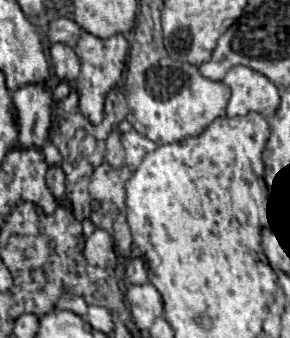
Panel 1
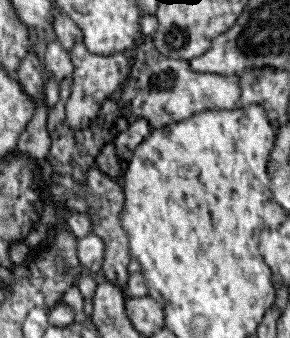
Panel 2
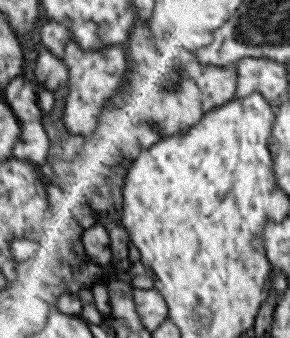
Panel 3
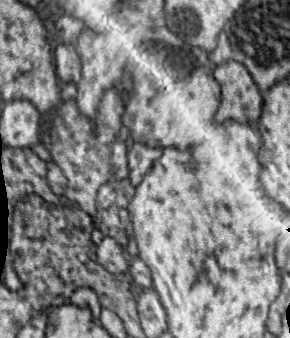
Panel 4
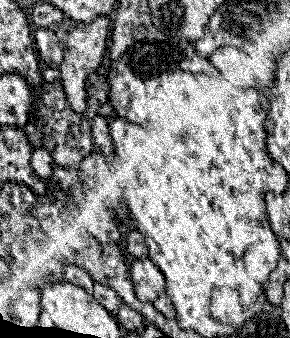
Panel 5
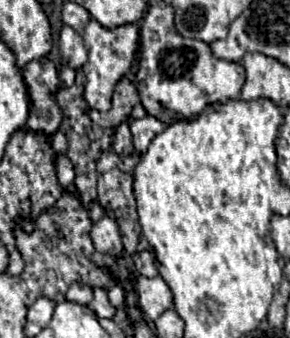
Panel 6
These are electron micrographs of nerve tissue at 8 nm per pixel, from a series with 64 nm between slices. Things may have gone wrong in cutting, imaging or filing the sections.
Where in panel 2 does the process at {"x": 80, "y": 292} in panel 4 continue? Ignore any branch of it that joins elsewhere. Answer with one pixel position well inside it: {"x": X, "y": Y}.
{"x": 61, "y": 316}

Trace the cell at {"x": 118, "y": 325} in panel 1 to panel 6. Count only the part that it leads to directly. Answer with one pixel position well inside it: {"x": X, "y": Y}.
{"x": 115, "y": 295}

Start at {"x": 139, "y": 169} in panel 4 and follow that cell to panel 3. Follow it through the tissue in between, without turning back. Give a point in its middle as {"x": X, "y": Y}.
{"x": 134, "y": 140}

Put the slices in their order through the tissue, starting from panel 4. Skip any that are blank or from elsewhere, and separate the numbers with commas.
4, 5, 1, 6, 3, 2

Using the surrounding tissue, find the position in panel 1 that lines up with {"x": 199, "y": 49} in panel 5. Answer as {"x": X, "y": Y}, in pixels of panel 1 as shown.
{"x": 210, "y": 73}

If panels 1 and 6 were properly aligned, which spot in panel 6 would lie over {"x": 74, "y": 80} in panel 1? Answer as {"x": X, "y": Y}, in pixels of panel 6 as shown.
{"x": 82, "y": 65}

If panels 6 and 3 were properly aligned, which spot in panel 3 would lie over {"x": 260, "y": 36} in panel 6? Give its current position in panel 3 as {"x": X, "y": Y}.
{"x": 249, "y": 41}

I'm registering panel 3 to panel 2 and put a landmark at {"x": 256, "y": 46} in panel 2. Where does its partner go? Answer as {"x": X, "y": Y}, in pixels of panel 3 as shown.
{"x": 255, "y": 36}

